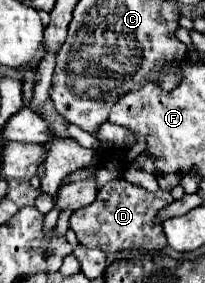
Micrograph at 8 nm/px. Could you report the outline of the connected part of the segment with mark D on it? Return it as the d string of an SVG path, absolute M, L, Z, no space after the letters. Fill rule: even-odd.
M113 180L97 192L97 200L77 212L69 220L69 228L77 234L79 244L87 248L99 248L103 252L119 252L127 248L137 250L161 250L167 246L161 222L157 222L157 210L171 204L173 198L169 192L151 194L143 188L137 188L123 180Z

